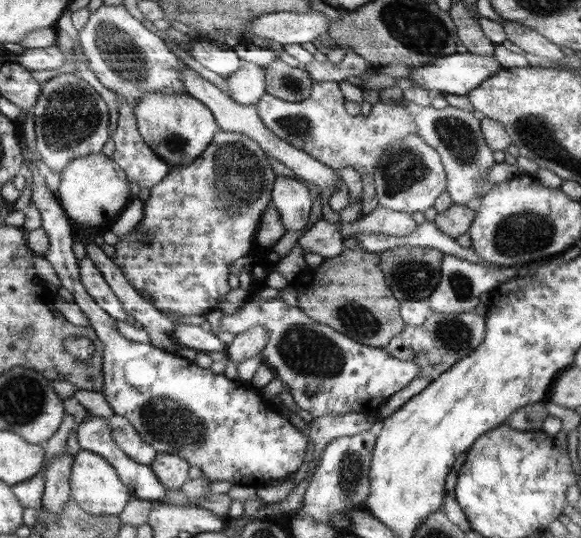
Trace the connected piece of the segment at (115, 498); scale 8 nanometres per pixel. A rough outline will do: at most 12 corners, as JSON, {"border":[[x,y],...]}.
{"border":[[80,450],[72,498],[91,515],[119,515],[133,493],[103,456]]}

